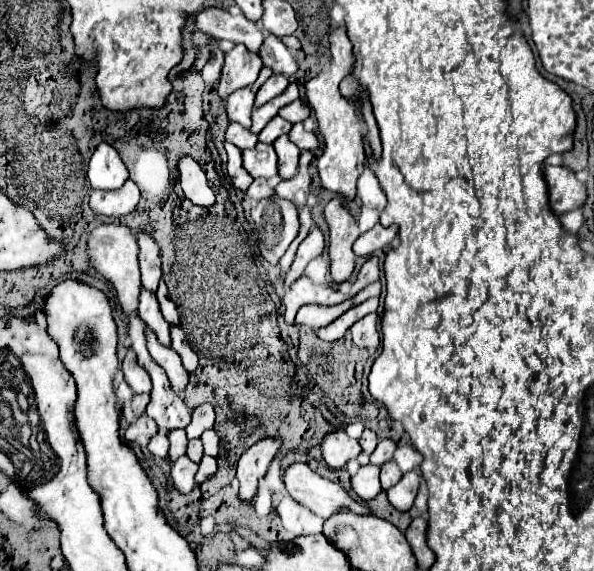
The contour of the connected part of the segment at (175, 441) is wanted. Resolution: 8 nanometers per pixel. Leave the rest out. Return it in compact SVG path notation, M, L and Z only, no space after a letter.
M174 430L174 432L168 432L168 440L170 440L170 462L174 462L186 454L188 438L184 430Z

